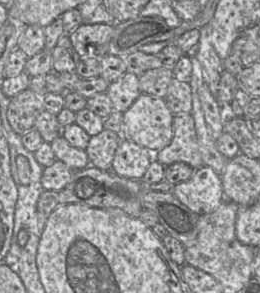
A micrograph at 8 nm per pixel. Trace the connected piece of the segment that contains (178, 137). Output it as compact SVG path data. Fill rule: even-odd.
M191 113L174 115L171 143L153 153L155 160L166 167L178 162L186 163L194 169L204 165L198 145L195 121Z

